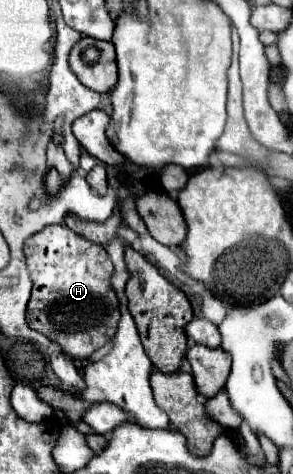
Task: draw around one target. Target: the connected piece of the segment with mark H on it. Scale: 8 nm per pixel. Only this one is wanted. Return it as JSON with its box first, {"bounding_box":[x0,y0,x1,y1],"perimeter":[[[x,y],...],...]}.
{"bounding_box":[23,226,119,360],"perimeter":[[[47,226],[25,240],[23,252],[33,280],[27,324],[57,342],[75,360],[89,358],[113,340],[119,324],[119,300],[111,286],[113,262],[103,246],[93,244],[67,226]]]}

